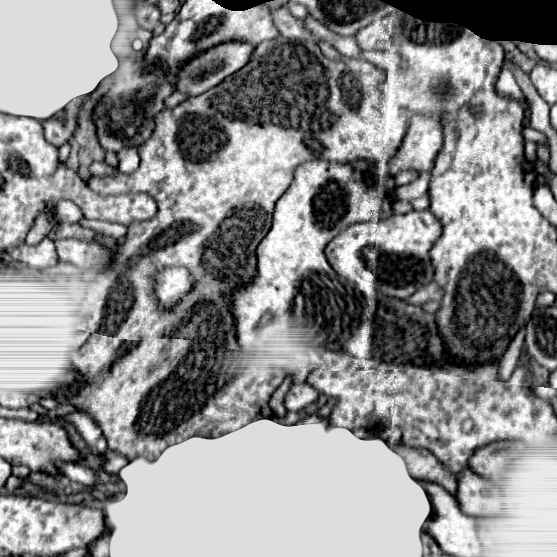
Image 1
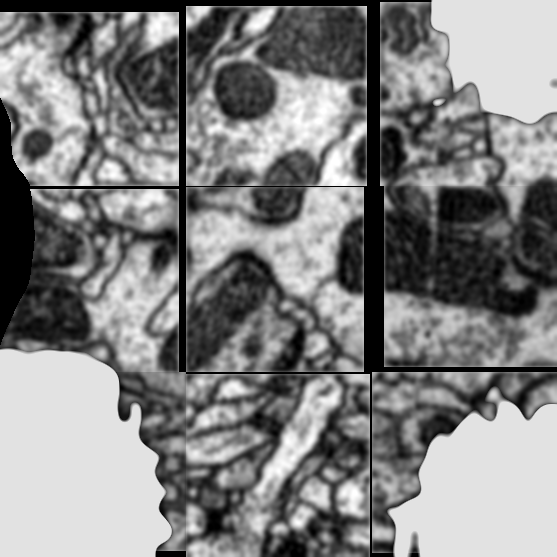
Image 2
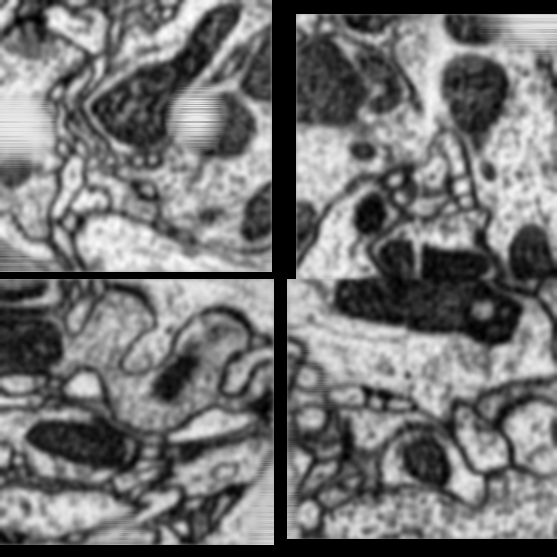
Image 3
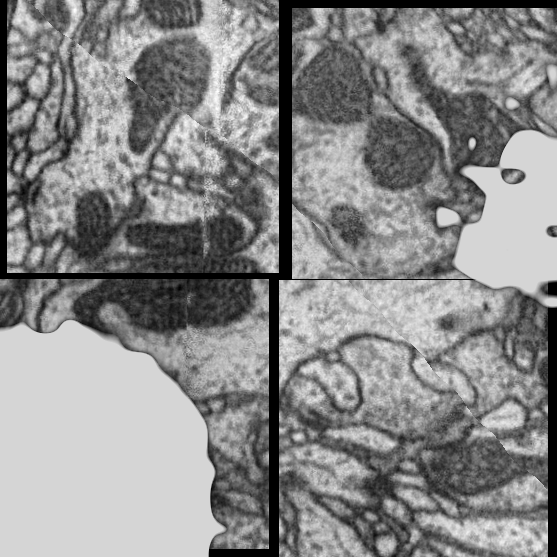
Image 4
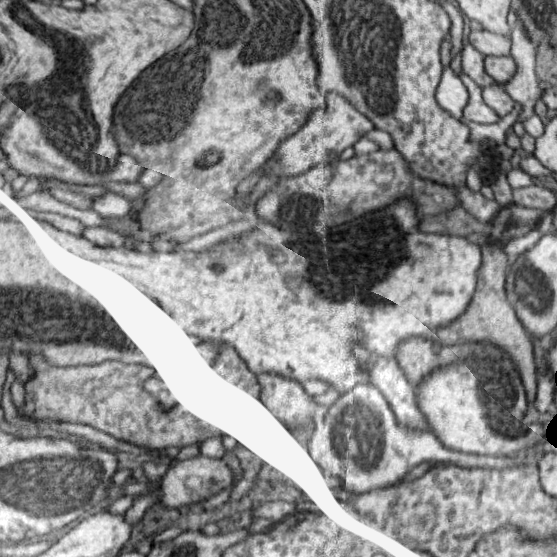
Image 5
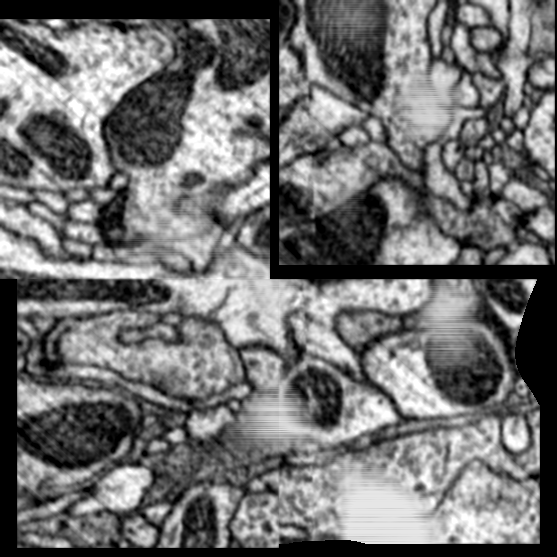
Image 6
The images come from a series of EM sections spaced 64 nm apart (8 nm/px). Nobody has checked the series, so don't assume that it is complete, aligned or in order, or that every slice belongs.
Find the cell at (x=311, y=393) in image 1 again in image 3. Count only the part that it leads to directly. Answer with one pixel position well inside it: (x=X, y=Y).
(x=308, y=377)

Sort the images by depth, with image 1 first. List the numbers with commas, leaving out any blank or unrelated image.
1, 2, 3, 4, 5, 6

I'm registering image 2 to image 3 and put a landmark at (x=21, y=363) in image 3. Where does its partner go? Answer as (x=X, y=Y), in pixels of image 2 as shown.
(x=39, y=327)

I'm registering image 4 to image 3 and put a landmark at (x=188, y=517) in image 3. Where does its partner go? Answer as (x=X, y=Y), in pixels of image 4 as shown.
(x=384, y=532)

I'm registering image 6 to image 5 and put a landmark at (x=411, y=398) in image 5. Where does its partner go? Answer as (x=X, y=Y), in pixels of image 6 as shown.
(x=366, y=370)

